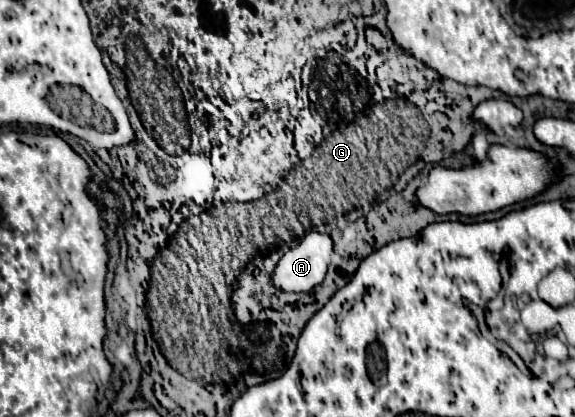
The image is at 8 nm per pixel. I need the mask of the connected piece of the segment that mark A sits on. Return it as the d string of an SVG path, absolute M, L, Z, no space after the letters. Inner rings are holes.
M309 231L301 239L297 239L275 263L273 273L271 273L271 283L275 289L285 291L285 293L301 293L301 291L311 291L315 285L319 285L327 273L327 265L333 255L333 241L329 235Z

